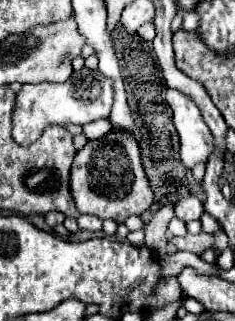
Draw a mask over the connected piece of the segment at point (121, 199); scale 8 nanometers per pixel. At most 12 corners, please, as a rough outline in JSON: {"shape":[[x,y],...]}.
{"shape":[[110,131],[74,157],[80,213],[142,215],[154,193],[140,147]]}

